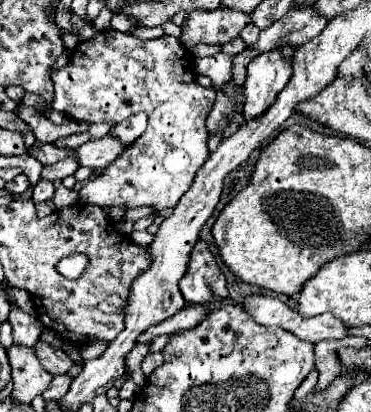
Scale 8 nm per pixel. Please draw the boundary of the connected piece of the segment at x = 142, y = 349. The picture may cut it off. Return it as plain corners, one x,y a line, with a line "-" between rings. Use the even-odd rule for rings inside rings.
137,344
137,346
127,354
127,372
131,372
131,378
133,378
133,382
135,382
139,388
143,388
143,384
145,384
145,380
147,380
147,376
145,376
143,370
141,370
141,362
143,362
143,358
149,354
149,348
151,348
151,344

